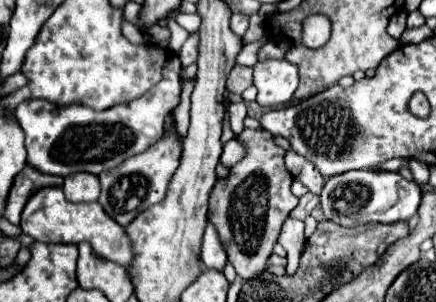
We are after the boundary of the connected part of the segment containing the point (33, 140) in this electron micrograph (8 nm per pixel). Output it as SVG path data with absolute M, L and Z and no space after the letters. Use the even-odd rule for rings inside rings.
M172 55L166 65L162 79L142 97L130 101L128 105L116 105L106 111L94 111L84 105L68 105L68 107L58 107L48 101L24 101L16 109L16 119L20 127L24 129L26 135L26 151L28 151L28 167L40 169L40 173L54 173L60 177L86 171L92 175L98 175L102 171L110 171L118 167L122 161L128 157L142 153L148 149L148 145L156 143L164 131L164 119L170 111L174 111L180 105L180 59Z

